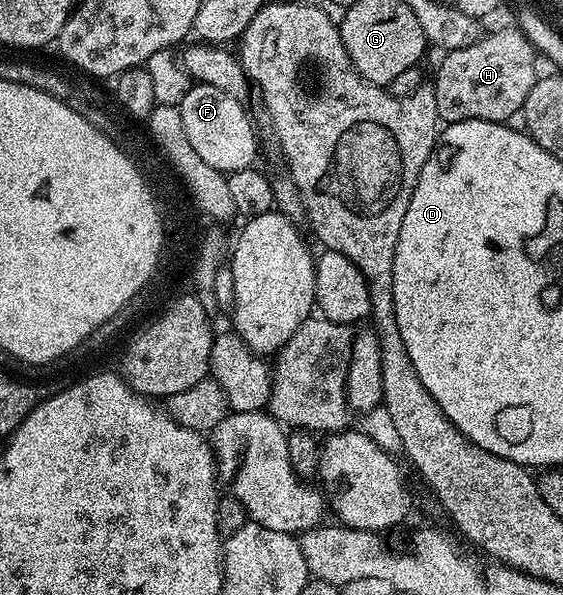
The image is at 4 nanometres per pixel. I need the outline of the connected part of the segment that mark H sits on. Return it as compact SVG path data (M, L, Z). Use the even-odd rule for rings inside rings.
M515 25L503 27L492 35L484 34L478 42L465 49L453 49L442 56L439 68L435 71L433 86L437 97L437 113L444 124L460 123L476 119L490 123L506 123L517 109L525 105L525 99L537 80L535 73L535 47L526 39Z

